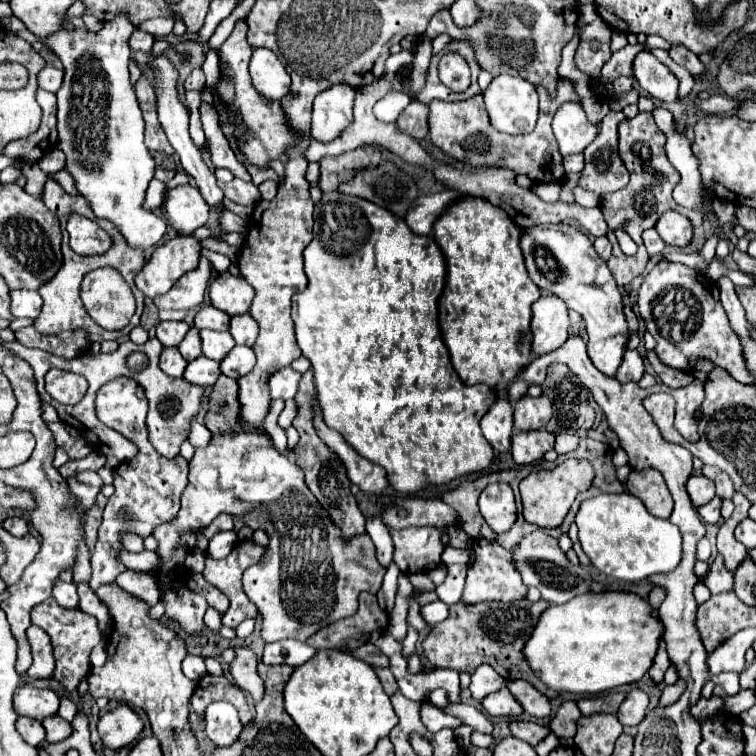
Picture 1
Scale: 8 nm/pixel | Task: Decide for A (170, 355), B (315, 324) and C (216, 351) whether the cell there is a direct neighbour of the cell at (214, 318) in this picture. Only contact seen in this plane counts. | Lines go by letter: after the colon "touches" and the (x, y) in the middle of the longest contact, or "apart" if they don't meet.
A: apart
B: apart
C: touches (213, 330)

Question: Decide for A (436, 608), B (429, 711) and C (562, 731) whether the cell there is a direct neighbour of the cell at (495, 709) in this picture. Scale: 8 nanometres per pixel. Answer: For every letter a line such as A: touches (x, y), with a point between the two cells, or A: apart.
A: apart
B: apart
C: apart

